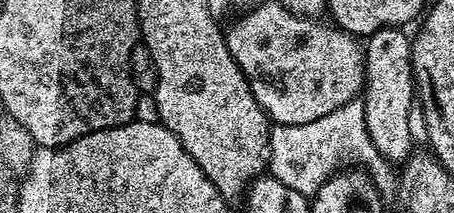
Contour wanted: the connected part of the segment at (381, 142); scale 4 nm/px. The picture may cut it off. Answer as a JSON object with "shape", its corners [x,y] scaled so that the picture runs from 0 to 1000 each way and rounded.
{"shape":[[[888,127],[844,131],[808,174],[802,235],[802,423],[806,606],[815,662],[848,751],[890,761],[910,718],[901,615],[901,531],[919,465],[916,380],[907,371],[907,169]]]}

